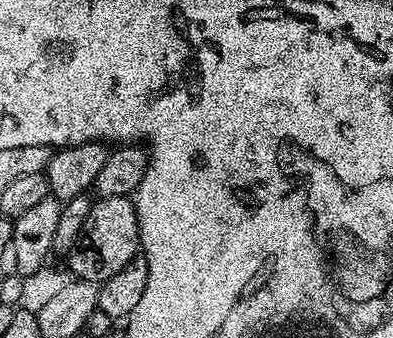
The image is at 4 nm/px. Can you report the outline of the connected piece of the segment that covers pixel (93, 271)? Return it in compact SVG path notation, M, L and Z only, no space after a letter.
M113 196L98 198L90 205L88 222L84 222L84 230L78 241L68 254L70 268L75 277L93 284L103 284L112 274L117 274L134 256L139 255L138 215L134 209L134 201L129 196Z

